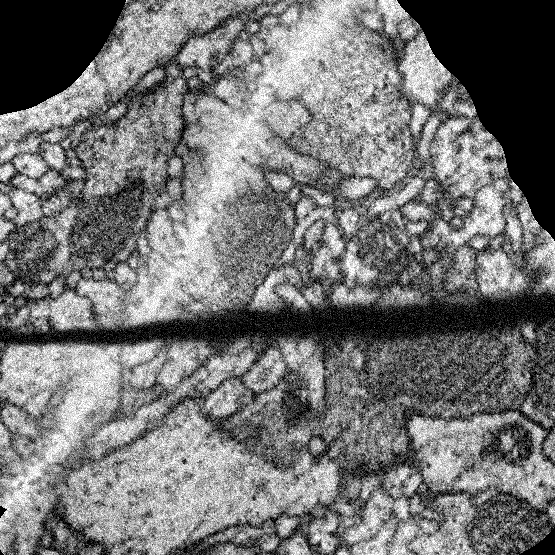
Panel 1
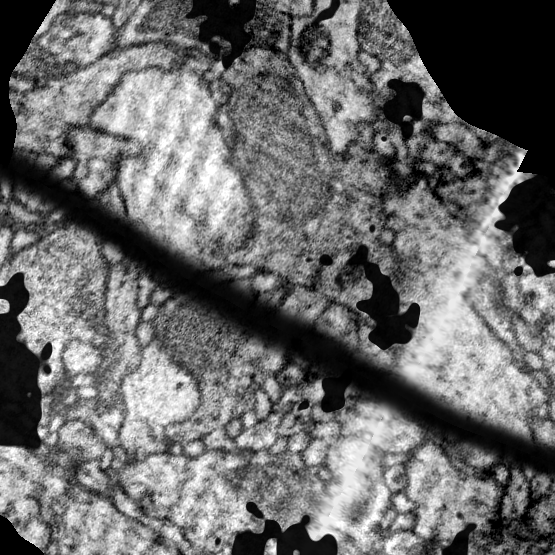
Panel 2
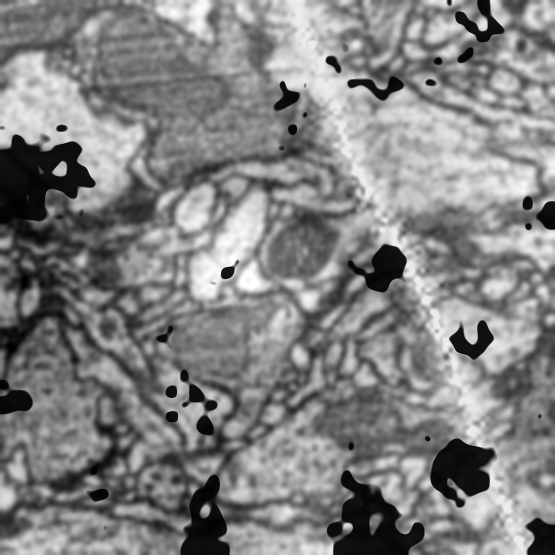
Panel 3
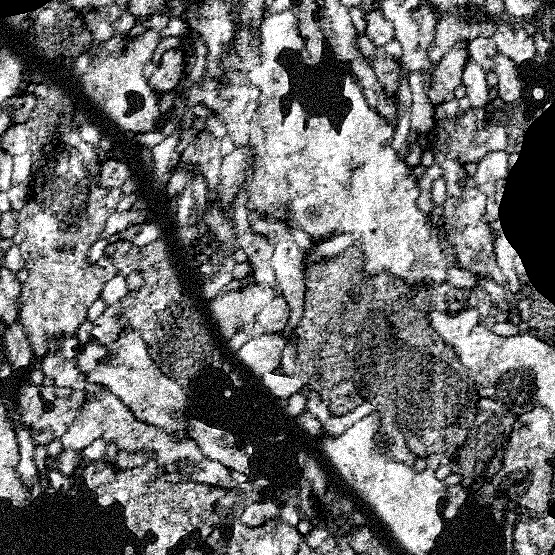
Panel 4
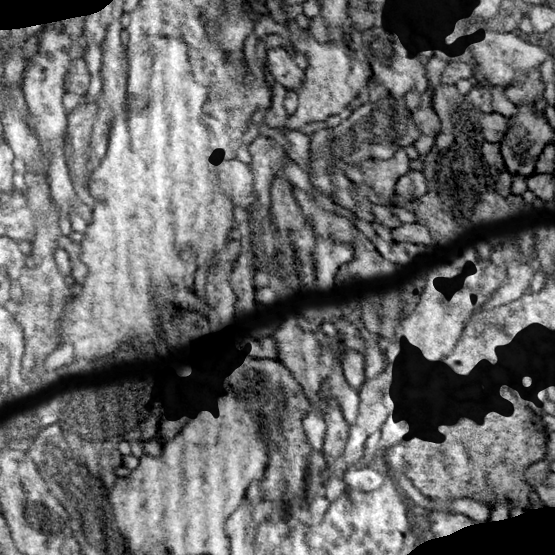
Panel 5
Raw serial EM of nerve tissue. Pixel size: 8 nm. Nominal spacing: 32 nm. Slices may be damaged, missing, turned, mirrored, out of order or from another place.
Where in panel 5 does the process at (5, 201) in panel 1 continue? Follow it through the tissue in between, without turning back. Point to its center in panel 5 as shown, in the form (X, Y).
(532, 88)

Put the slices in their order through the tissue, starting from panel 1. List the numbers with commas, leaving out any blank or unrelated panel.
1, 2, 3, 4, 5

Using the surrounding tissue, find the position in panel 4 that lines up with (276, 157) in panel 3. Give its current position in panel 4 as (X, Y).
(301, 268)

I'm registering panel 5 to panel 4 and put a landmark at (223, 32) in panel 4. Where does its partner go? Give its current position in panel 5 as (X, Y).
(224, 42)

